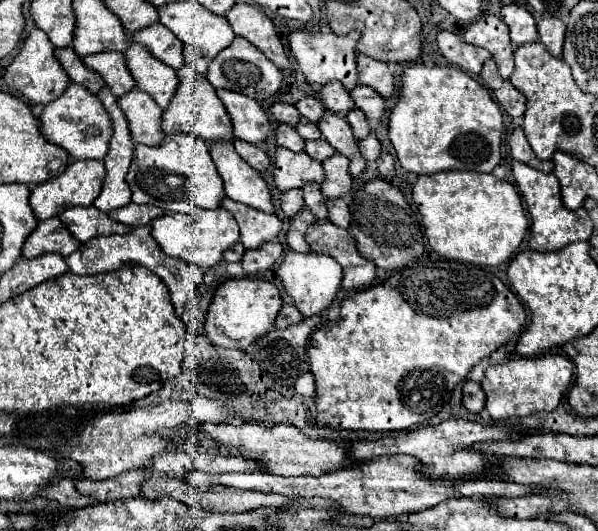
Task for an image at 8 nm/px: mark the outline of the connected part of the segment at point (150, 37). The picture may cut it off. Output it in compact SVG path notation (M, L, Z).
M152 23L144 29L132 33L132 39L144 45L156 59L166 63L172 69L180 69L184 65L184 53L178 37L170 33L170 29L162 27L160 23Z

